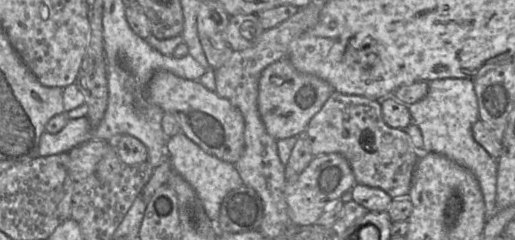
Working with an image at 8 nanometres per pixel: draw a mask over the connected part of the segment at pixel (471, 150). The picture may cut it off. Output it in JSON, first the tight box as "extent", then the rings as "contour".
{"extent":[408,78,498,221],"contour":[[[464,78],[435,79],[428,82],[428,87],[428,93],[423,99],[408,105],[412,123],[420,128],[423,136],[422,153],[433,152],[441,154],[473,173],[479,182],[483,194],[485,202],[485,218],[486,221],[488,221],[498,212],[496,204],[498,166],[497,160],[494,159],[479,143],[477,143],[472,135],[472,126],[479,119],[479,109],[474,90],[474,81]]]}

